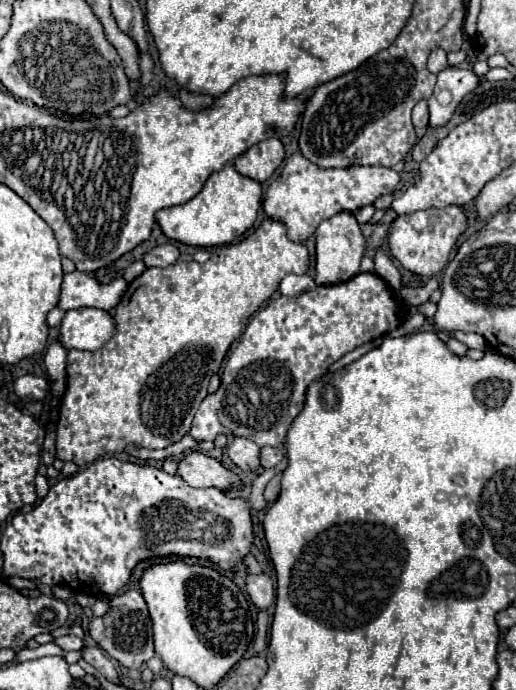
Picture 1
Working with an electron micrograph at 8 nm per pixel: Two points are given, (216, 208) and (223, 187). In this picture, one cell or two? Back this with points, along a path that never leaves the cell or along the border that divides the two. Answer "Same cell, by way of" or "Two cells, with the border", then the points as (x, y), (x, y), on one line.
Same cell, by way of (224, 198)

